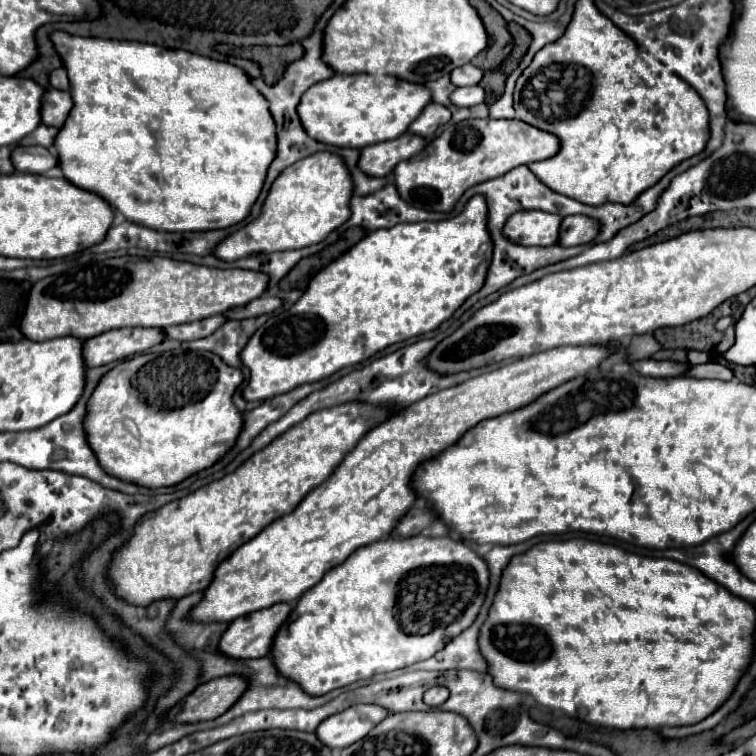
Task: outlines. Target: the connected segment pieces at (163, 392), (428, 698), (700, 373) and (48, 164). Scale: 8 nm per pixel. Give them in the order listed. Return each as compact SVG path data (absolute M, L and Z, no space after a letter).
M165 340L157 346L153 346L151 350L125 360L121 364L117 364L113 370L109 370L101 382L97 384L89 406L87 406L87 416L85 418L85 430L87 430L87 438L89 438L89 446L93 448L93 452L97 454L97 460L101 462L101 466L105 466L105 470L113 476L117 476L119 480L127 480L127 482L135 482L139 486L145 488L161 488L161 486L175 486L179 482L183 482L185 478L213 466L217 460L221 460L231 448L233 442L237 442L237 434L241 434L241 412L237 410L237 406L233 404L233 394L235 390L241 386L243 382L243 372L239 368L233 368L229 364L223 362L223 358L219 358L213 352L207 350L183 350L181 342L173 342L173 340Z
M433 686L433 688L429 688L429 690L423 694L423 702L425 702L427 706L433 706L433 708L441 706L447 698L449 698L449 690L447 690L445 686Z
M719 362L691 366L691 370L687 374L695 376L695 378L719 378L719 380L731 380L733 378L733 372L727 366L719 364Z
M17 146L11 160L17 172L29 174L45 174L49 168L57 166L57 158L43 146Z

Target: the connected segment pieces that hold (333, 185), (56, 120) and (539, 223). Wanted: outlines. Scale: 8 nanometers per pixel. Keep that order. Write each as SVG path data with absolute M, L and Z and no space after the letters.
M317 152L283 170L273 182L263 204L263 214L245 228L227 236L215 256L233 262L243 256L261 252L295 250L323 242L335 228L349 220L349 198L353 196L353 176L345 160L333 152Z
M49 88L43 94L43 108L41 108L43 124L53 126L53 128L61 128L69 116L71 108L73 108L73 100L71 100L69 92Z
M537 210L515 212L507 224L503 234L507 234L513 242L523 246L553 246L559 240L561 216Z

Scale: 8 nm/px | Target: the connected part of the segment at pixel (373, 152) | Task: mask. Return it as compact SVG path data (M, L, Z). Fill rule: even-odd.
M413 132L401 134L401 138L393 138L393 142L379 142L377 146L365 146L361 150L359 168L369 176L387 176L395 170L401 160L409 160L419 154L427 144L427 138L417 136Z

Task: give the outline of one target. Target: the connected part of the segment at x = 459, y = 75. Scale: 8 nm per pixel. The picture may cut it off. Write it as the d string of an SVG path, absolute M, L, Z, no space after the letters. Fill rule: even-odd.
M465 64L457 70L453 70L453 74L451 74L451 82L455 86L475 86L481 82L481 78L483 78L483 70L473 64Z

